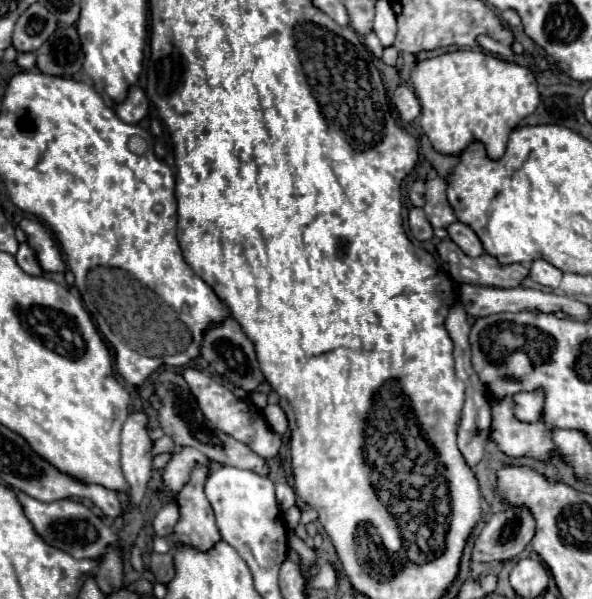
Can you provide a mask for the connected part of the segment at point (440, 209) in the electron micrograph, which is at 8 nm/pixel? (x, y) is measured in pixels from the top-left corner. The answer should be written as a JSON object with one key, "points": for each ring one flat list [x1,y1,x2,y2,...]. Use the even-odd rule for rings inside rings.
{"points":[[432,179,426,181,426,205,424,211,432,227,448,227,456,221,456,215,446,199,446,181]]}

